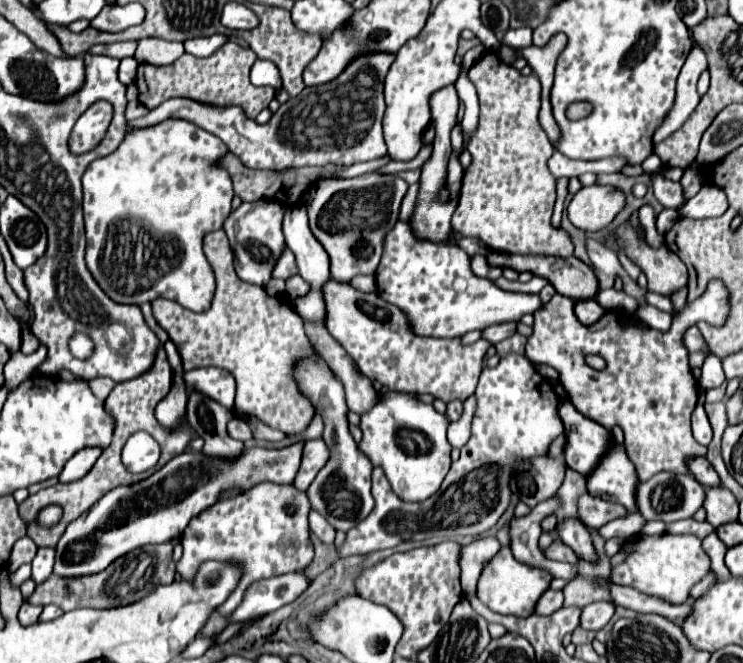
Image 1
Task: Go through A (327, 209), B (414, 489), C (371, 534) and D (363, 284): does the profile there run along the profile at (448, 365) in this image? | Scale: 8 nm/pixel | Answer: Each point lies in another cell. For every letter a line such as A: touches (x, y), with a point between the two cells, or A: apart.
A: touches (340, 281)
B: touches (401, 391)
C: touches (478, 380)
D: touches (360, 289)

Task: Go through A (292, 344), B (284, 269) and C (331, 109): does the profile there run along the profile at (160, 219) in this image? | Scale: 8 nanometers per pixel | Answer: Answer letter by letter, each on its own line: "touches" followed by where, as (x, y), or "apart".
A: touches (214, 278)
B: apart
C: touches (191, 123)

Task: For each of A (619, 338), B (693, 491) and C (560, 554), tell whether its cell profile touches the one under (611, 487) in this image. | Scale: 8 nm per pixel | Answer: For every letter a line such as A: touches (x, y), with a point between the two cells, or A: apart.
A: touches (625, 450)
B: touches (635, 496)
C: apart

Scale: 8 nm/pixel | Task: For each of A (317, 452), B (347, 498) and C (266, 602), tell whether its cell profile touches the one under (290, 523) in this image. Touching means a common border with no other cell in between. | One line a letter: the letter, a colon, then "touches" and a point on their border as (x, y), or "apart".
A: touches (297, 488)
B: touches (308, 499)
C: touches (262, 579)

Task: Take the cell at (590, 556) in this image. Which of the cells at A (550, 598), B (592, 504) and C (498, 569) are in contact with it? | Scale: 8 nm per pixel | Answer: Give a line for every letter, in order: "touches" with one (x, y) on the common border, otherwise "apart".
A: apart
B: touches (582, 521)
C: apart

